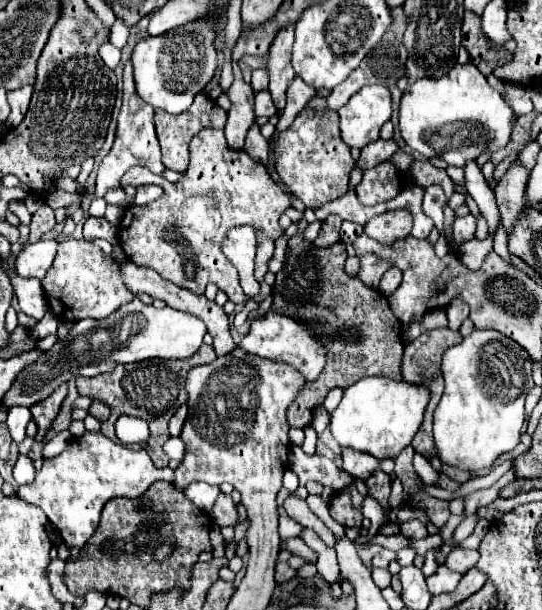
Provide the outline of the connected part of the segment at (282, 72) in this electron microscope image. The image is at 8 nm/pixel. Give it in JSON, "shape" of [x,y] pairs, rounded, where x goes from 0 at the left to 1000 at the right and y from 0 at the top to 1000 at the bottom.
{"shape":[[[541,39],[518,46],[496,79],[496,102],[493,102],[493,115],[500,125],[496,151],[515,184],[526,177],[526,148],[533,134],[544,128],[544,118],[537,111],[537,75],[541,75]]]}

